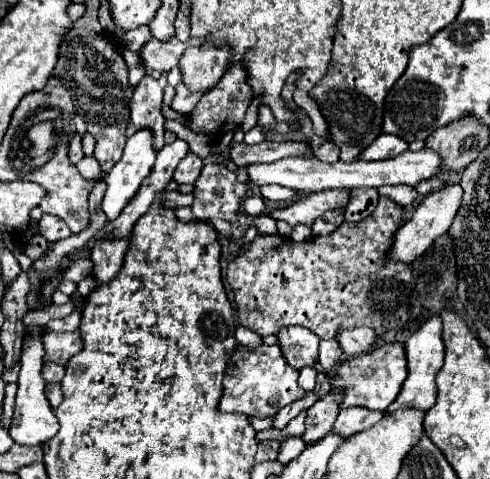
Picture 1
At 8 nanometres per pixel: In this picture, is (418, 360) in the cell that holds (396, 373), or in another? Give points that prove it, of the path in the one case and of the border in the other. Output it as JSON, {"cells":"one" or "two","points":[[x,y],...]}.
{"cells":"two","points":[[386,412],[389,405],[395,402],[397,395],[400,393],[400,386],[403,386],[405,379],[407,379],[408,361],[404,352],[404,344]]}

